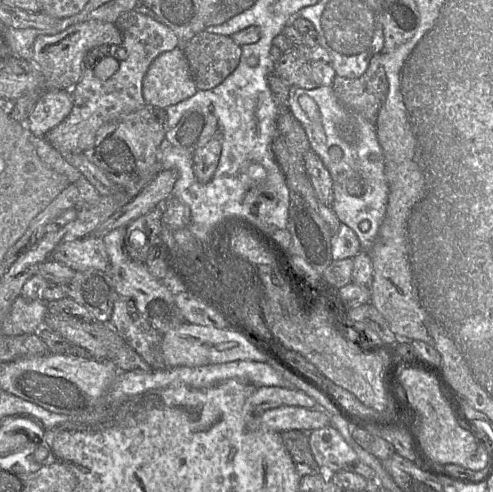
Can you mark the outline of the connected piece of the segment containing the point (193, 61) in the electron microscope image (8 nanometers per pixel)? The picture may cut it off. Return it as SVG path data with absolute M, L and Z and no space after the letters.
M202 31L185 44L184 53L197 89L210 90L238 67L242 47L231 36Z

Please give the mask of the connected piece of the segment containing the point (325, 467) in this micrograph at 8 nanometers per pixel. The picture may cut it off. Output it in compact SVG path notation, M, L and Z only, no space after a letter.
M330 425L309 432L308 442L318 471L335 474L359 460L339 431Z

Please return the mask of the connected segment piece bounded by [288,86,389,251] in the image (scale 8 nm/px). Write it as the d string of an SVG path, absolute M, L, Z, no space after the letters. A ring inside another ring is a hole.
M290 86L288 105L304 129L310 149L320 157L332 178L333 211L341 223L355 232L362 250L369 251L384 220L389 196L385 158L378 141L376 124L344 107L338 101L332 86L319 86L310 90ZM332 146L339 146L342 150L343 155L339 162L330 159L329 149ZM350 179L360 179L362 183L360 196L353 196L347 192L345 182Z

